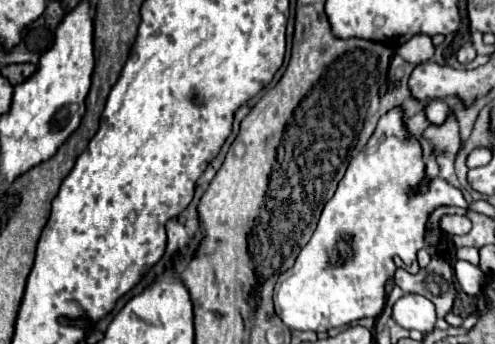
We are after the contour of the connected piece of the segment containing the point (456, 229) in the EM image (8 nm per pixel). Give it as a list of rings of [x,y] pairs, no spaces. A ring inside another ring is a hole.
[[[444,215],[440,227],[442,227],[442,231],[452,233],[452,235],[466,235],[466,233],[470,233],[472,223],[468,217],[462,217],[462,215]]]

